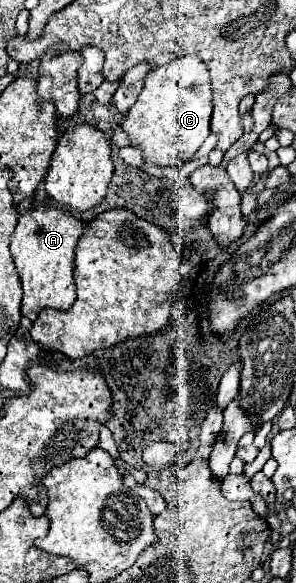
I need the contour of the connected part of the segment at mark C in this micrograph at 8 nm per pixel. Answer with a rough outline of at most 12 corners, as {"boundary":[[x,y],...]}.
{"boundary":[[196,57],[154,67],[122,121],[144,163],[178,167],[210,135]]}

